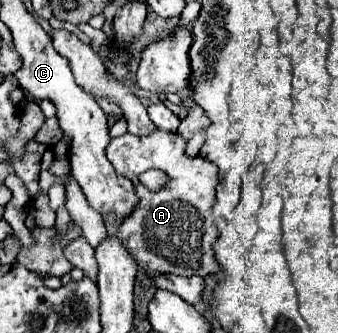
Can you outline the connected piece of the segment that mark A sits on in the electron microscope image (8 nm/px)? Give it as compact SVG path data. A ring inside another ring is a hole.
M156 130L146 138L138 138L130 132L124 136L112 138L106 148L106 156L116 168L118 174L126 176L138 196L138 204L134 212L122 222L120 234L122 242L134 252L134 258L140 264L140 272L144 276L150 274L182 274L182 276L206 276L216 274L218 264L214 260L212 244L218 238L218 230L212 218L212 206L216 202L214 190L218 184L216 166L206 158L188 158L184 154L186 140L176 132ZM148 168L160 168L164 172L174 172L166 190L152 192L138 180L138 174Z

